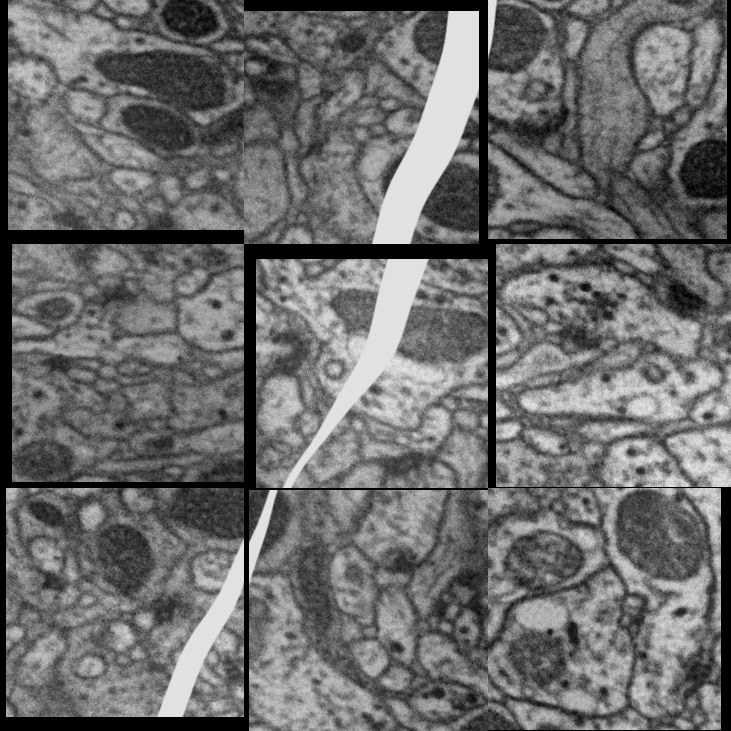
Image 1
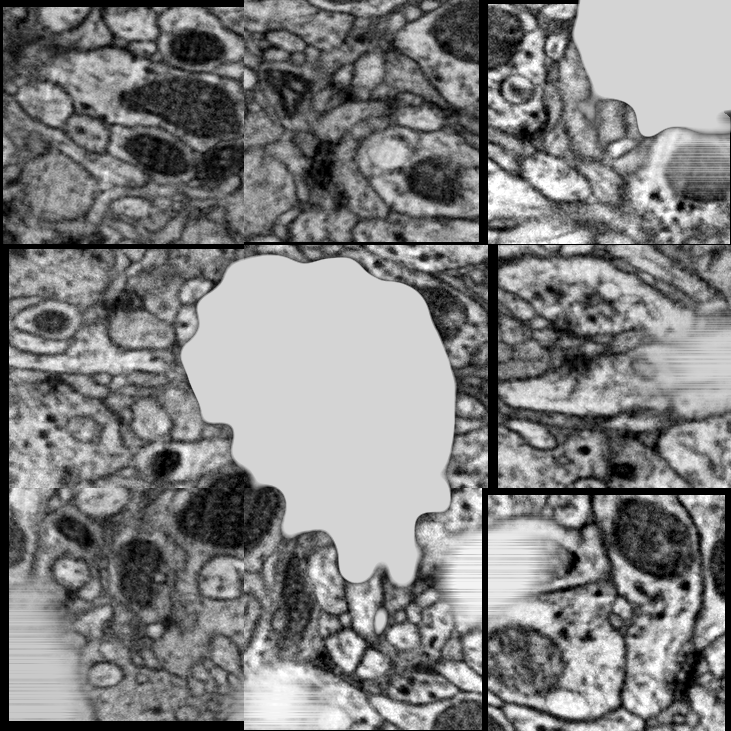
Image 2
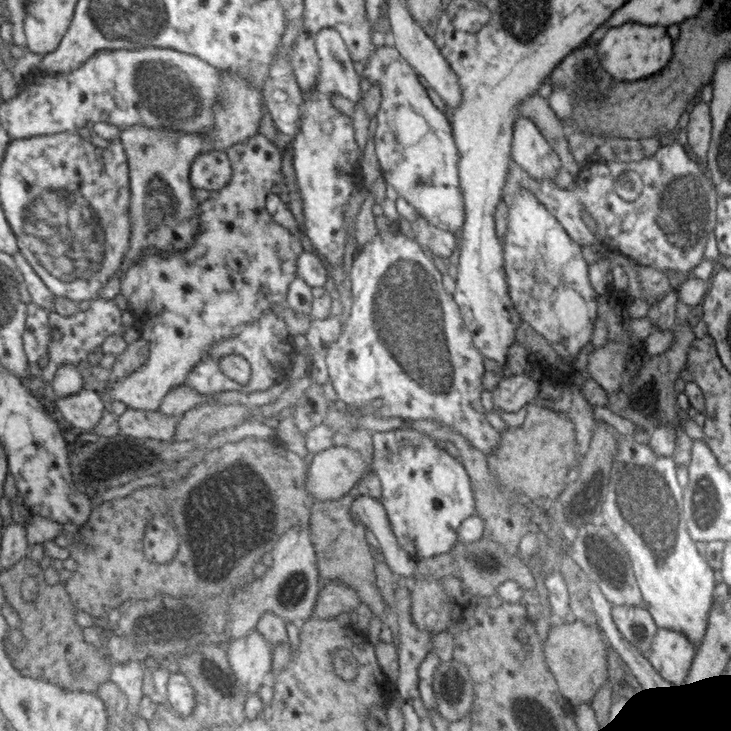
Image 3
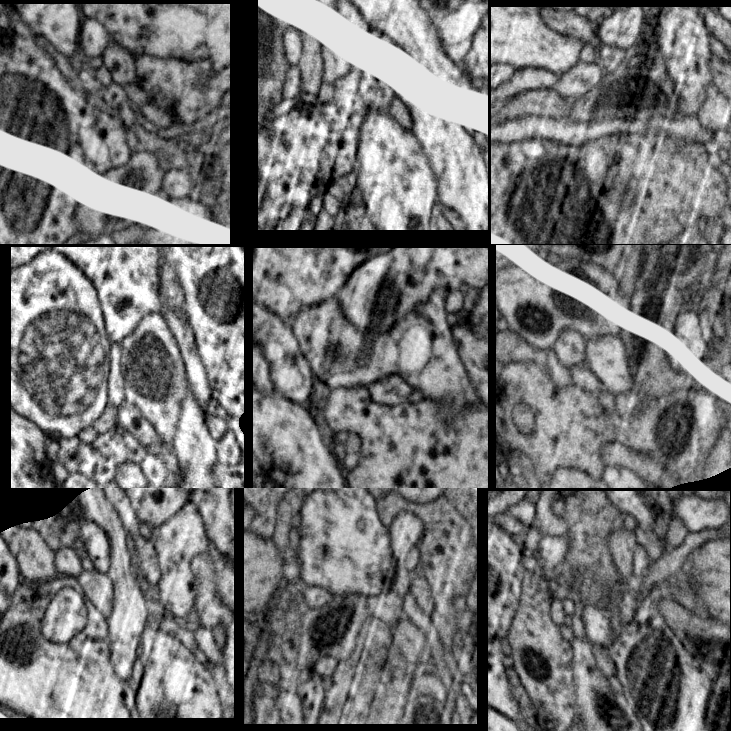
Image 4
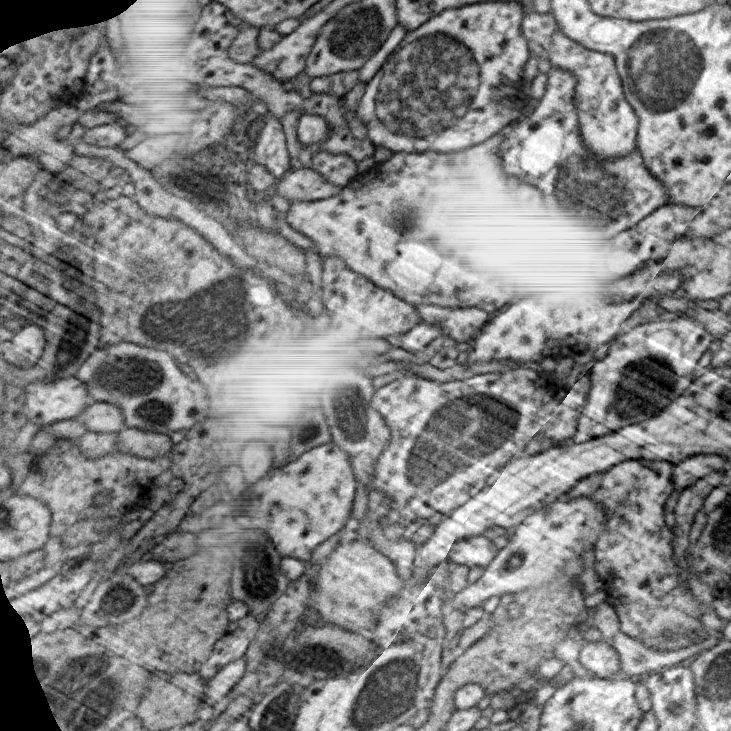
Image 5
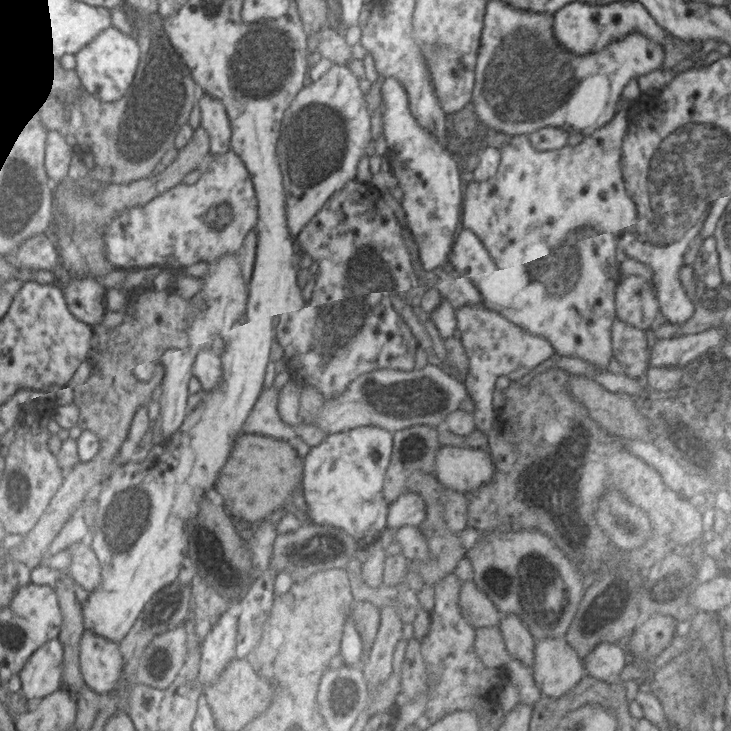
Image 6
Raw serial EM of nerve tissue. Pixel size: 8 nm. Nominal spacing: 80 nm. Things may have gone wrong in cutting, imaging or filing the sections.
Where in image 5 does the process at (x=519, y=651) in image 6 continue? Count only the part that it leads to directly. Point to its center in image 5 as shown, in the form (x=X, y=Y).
(x=102, y=417)

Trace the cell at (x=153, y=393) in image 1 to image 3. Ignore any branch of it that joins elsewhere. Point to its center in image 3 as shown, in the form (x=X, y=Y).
(x=335, y=598)

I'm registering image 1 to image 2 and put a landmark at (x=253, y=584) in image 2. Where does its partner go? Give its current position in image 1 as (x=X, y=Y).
(x=271, y=591)

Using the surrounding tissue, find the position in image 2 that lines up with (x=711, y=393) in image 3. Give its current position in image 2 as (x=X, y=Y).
(x=291, y=22)

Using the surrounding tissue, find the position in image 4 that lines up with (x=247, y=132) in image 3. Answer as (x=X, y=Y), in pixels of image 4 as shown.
(x=337, y=372)

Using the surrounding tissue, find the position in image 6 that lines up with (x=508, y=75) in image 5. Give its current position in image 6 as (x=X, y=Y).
(x=669, y=100)

